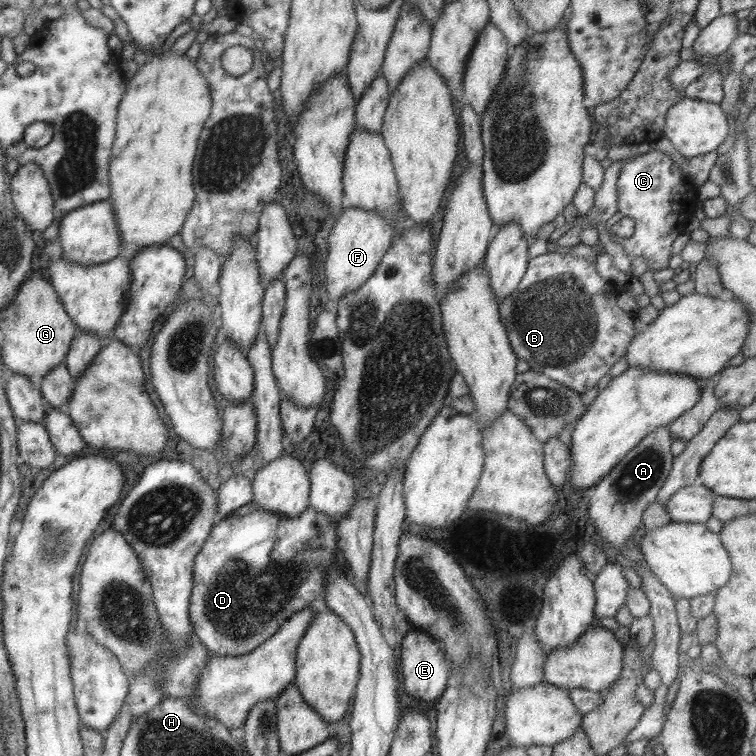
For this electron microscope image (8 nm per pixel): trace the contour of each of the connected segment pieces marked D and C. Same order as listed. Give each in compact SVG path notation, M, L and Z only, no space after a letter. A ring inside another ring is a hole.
M249 502L238 508L235 513L224 517L220 522L215 523L204 541L199 553L196 554L193 566L194 586L191 593L189 615L193 624L193 631L200 642L207 646L212 654L220 656L238 656L253 652L264 641L267 641L282 626L282 623L295 612L310 607L312 602L325 594L325 586L329 583L329 568L339 560L337 535L337 522L324 513L317 513L312 507L308 507L298 517L286 517L280 513L274 513L257 505L257 502Z
M652 149L636 155L621 168L617 189L619 212L635 222L634 233L620 242L625 253L630 258L642 256L647 266L656 271L668 268L673 256L672 245L677 236L686 231L686 224L695 216L700 202L697 186L683 176L670 155Z

